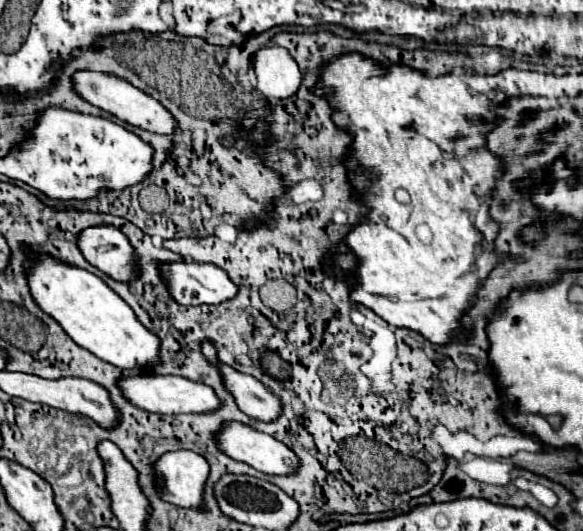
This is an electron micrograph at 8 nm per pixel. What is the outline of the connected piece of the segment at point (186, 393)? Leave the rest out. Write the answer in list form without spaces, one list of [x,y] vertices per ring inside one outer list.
[[[138,374],[132,378],[122,378],[120,388],[126,394],[130,402],[140,406],[148,412],[158,414],[182,414],[182,412],[214,412],[222,406],[222,400],[214,394],[214,390],[202,382],[192,382],[182,376],[150,376],[150,374]]]

